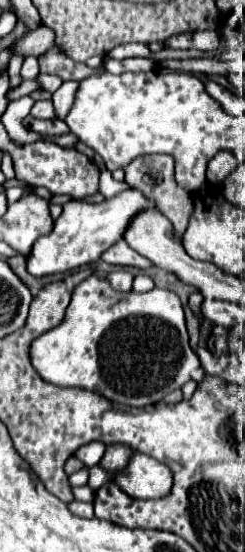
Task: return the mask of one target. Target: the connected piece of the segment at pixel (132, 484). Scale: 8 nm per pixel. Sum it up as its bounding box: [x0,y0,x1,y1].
[91,453,173,499]

